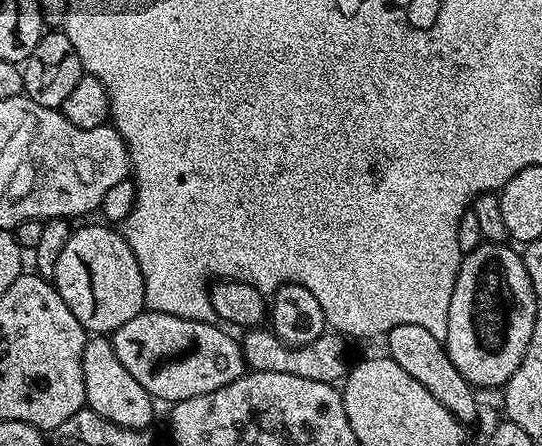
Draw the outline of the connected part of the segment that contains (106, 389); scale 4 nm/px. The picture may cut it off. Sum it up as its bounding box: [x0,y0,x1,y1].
[83,335,154,429]

